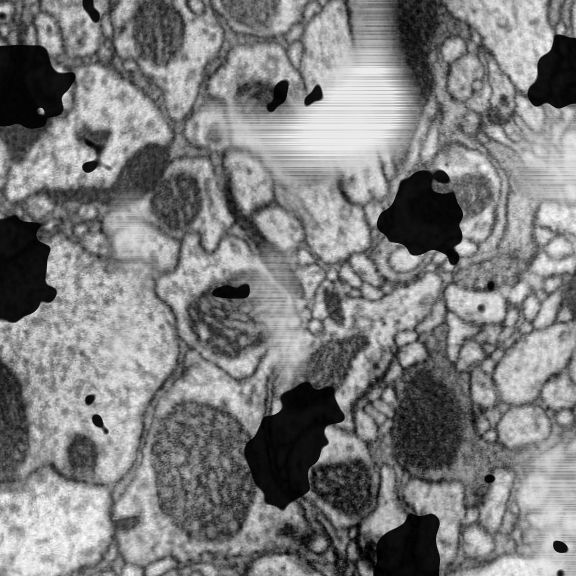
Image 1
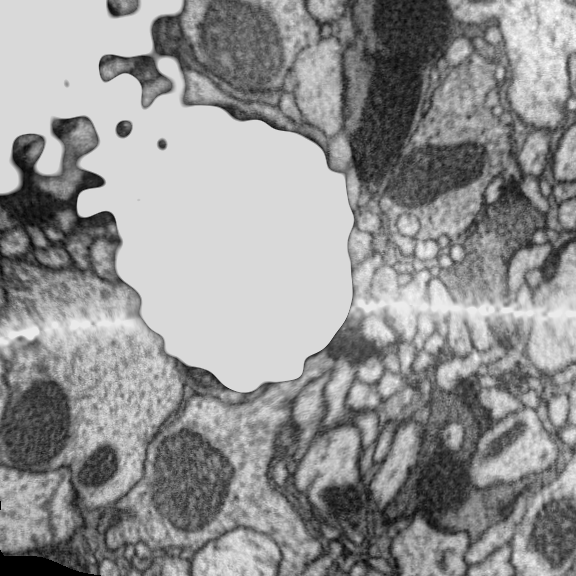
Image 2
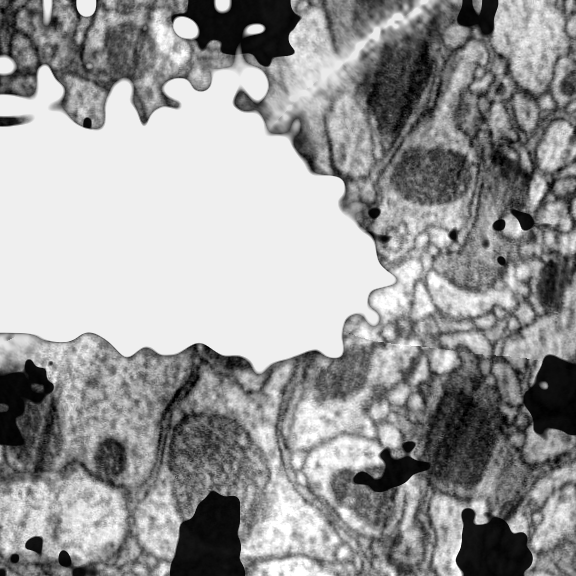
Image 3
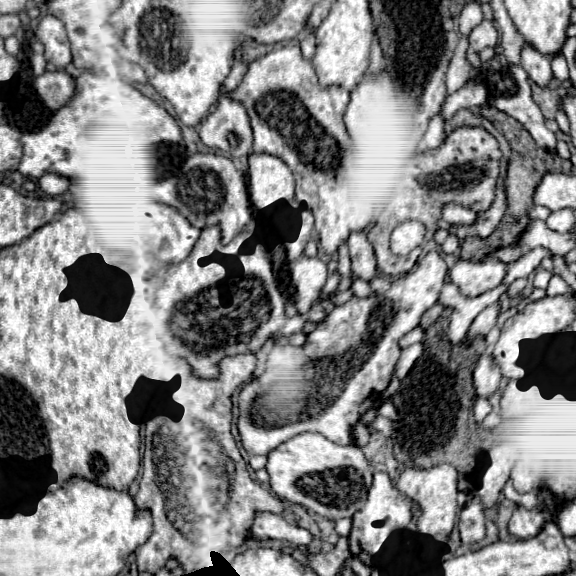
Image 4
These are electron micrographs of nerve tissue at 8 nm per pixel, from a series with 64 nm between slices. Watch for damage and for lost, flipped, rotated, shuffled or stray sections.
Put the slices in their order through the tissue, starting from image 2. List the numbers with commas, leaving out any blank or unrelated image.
2, 3, 1, 4

